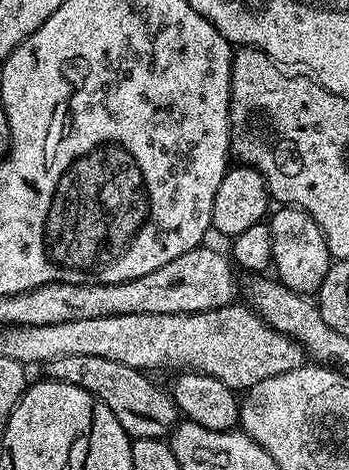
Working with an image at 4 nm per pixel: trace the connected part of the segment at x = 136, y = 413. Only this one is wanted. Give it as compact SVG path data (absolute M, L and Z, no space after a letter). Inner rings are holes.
M66 355L62 359L53 360L53 378L63 383L71 383L88 393L92 393L120 421L120 425L128 432L131 440L161 439L165 440L180 422L180 412L174 400L165 390L162 391L136 367L120 365L116 361L108 361L104 357L80 357Z

